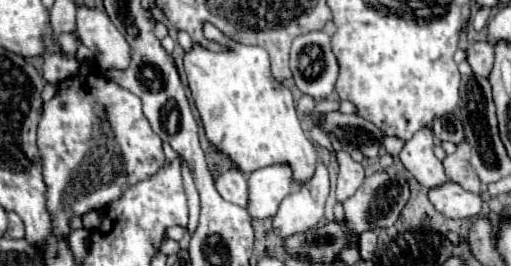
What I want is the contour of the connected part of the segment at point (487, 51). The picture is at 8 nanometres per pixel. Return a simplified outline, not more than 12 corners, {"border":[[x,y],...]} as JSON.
{"border":[[470,41],[468,63],[476,75],[488,77],[494,47],[488,41]]}

